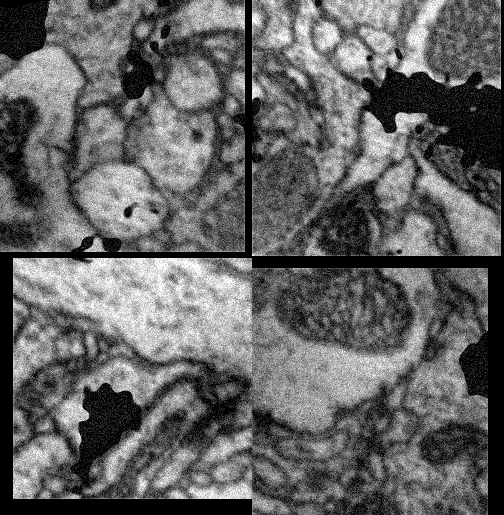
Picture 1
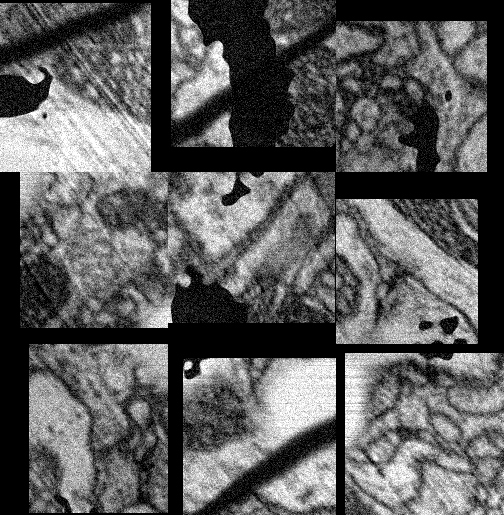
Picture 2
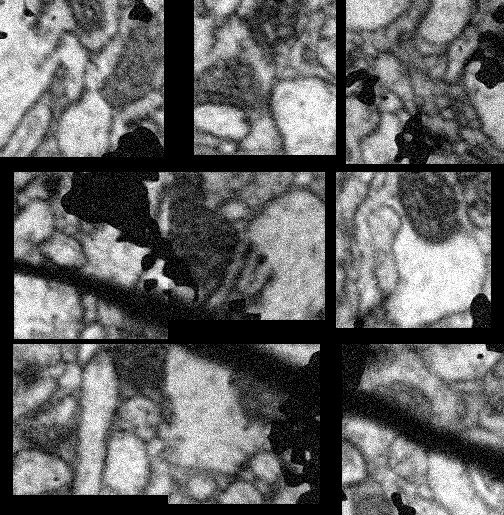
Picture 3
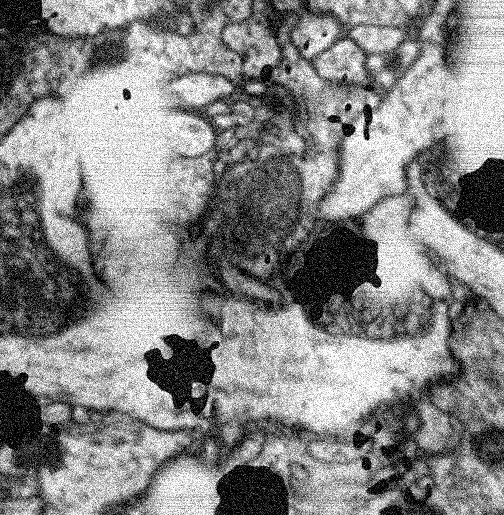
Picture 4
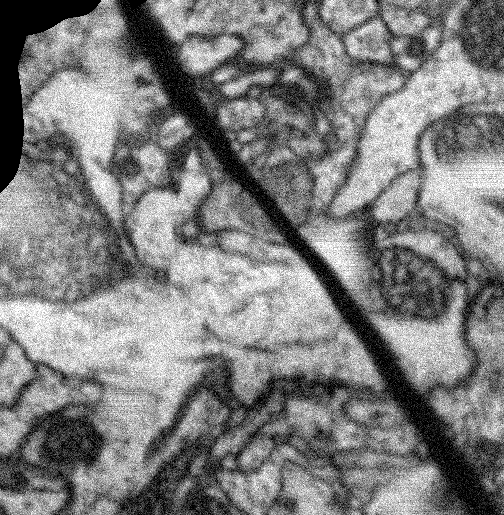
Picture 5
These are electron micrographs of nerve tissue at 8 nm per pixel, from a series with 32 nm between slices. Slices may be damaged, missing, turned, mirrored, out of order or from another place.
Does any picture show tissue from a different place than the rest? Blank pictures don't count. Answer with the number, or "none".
3

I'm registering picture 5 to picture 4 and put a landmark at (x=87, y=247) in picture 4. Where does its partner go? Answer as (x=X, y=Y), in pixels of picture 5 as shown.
(x=121, y=205)

